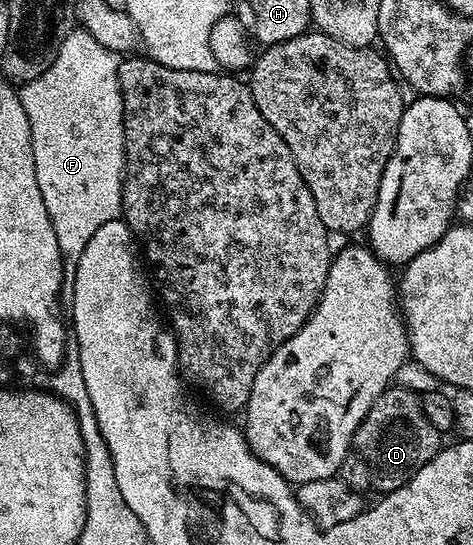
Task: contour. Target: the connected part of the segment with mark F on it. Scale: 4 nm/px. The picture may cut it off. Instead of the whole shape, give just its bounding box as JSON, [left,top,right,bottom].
[20,27,126,279]

